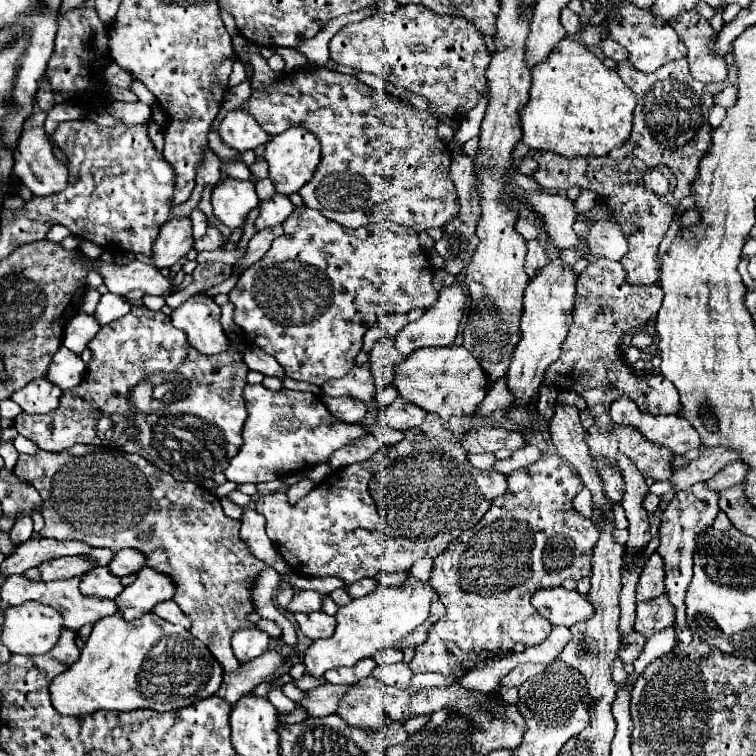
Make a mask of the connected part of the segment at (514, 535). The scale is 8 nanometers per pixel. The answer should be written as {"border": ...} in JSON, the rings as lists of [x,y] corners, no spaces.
{"border":[[[542,451],[536,463],[508,475],[506,493],[492,501],[482,521],[462,533],[440,557],[434,559],[430,581],[446,607],[446,615],[430,627],[428,639],[416,647],[416,655],[410,663],[412,673],[434,671],[462,677],[474,669],[478,661],[504,655],[516,643],[530,647],[548,637],[552,625],[532,609],[532,593],[542,587],[562,585],[564,579],[580,581],[592,573],[592,551],[600,537],[600,529],[590,519],[580,517],[572,507],[572,499],[582,487],[580,477],[570,469],[568,461],[550,451]]]}

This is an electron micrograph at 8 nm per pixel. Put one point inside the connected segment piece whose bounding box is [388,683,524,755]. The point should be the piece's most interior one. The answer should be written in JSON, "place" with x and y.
{"place":[496,725]}

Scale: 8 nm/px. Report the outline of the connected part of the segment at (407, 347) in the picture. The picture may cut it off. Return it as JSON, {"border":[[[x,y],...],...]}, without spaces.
{"border":[[[452,283],[448,287],[444,287],[440,291],[440,297],[434,305],[434,309],[428,309],[418,321],[414,323],[408,323],[398,335],[396,335],[396,349],[402,353],[402,355],[408,355],[416,349],[422,349],[422,347],[448,347],[456,341],[456,335],[458,335],[458,325],[462,321],[462,315],[464,315],[464,303],[466,303],[466,289],[460,285],[460,283]]]}

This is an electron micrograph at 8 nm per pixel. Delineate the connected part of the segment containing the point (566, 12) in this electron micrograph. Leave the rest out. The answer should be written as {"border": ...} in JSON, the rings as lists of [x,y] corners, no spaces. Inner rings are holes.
{"border":[[[564,7],[562,15],[560,15],[560,21],[562,21],[562,25],[564,25],[564,29],[566,29],[566,33],[570,37],[578,37],[580,35],[582,23],[580,23],[580,17],[574,11],[570,11],[568,7]]]}

